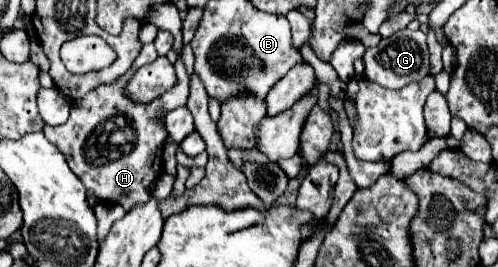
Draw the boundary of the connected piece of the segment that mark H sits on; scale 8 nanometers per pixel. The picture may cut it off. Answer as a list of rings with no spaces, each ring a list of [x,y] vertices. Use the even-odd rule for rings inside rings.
[[[116,80],[112,84],[100,84],[96,90],[88,92],[86,96],[72,102],[70,118],[60,126],[44,126],[44,136],[64,154],[70,170],[82,180],[82,184],[94,192],[102,200],[114,200],[130,212],[134,206],[142,206],[150,200],[148,186],[156,180],[158,172],[162,170],[162,146],[168,138],[164,124],[156,120],[160,104],[162,116],[168,110],[186,104],[188,96],[162,96],[148,106],[136,106],[132,100],[124,96],[126,80]],[[116,116],[124,116],[130,120],[130,128],[134,132],[134,144],[128,154],[124,148],[100,148],[100,130],[104,124]]]

